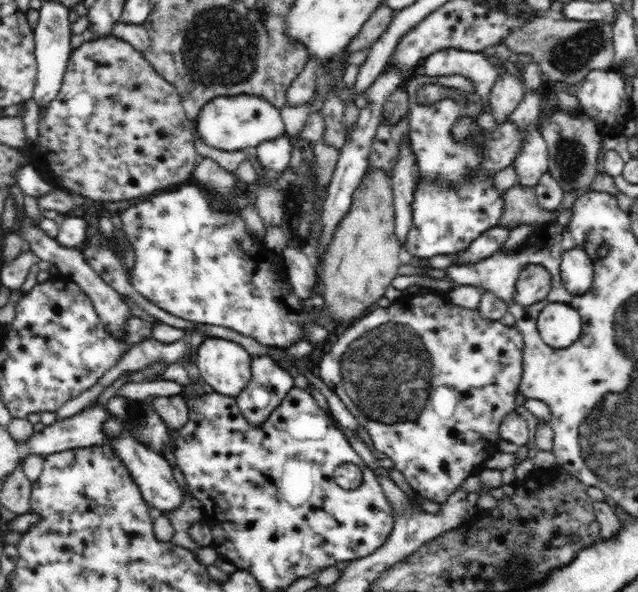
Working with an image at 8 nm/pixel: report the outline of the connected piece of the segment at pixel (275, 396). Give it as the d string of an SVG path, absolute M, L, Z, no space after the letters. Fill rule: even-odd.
M268 355L255 357L250 360L252 367L252 378L248 386L237 396L237 405L242 416L254 425L262 424L268 420L268 416L276 410L276 407L284 400L291 388L294 388L294 372L284 363L278 363Z

